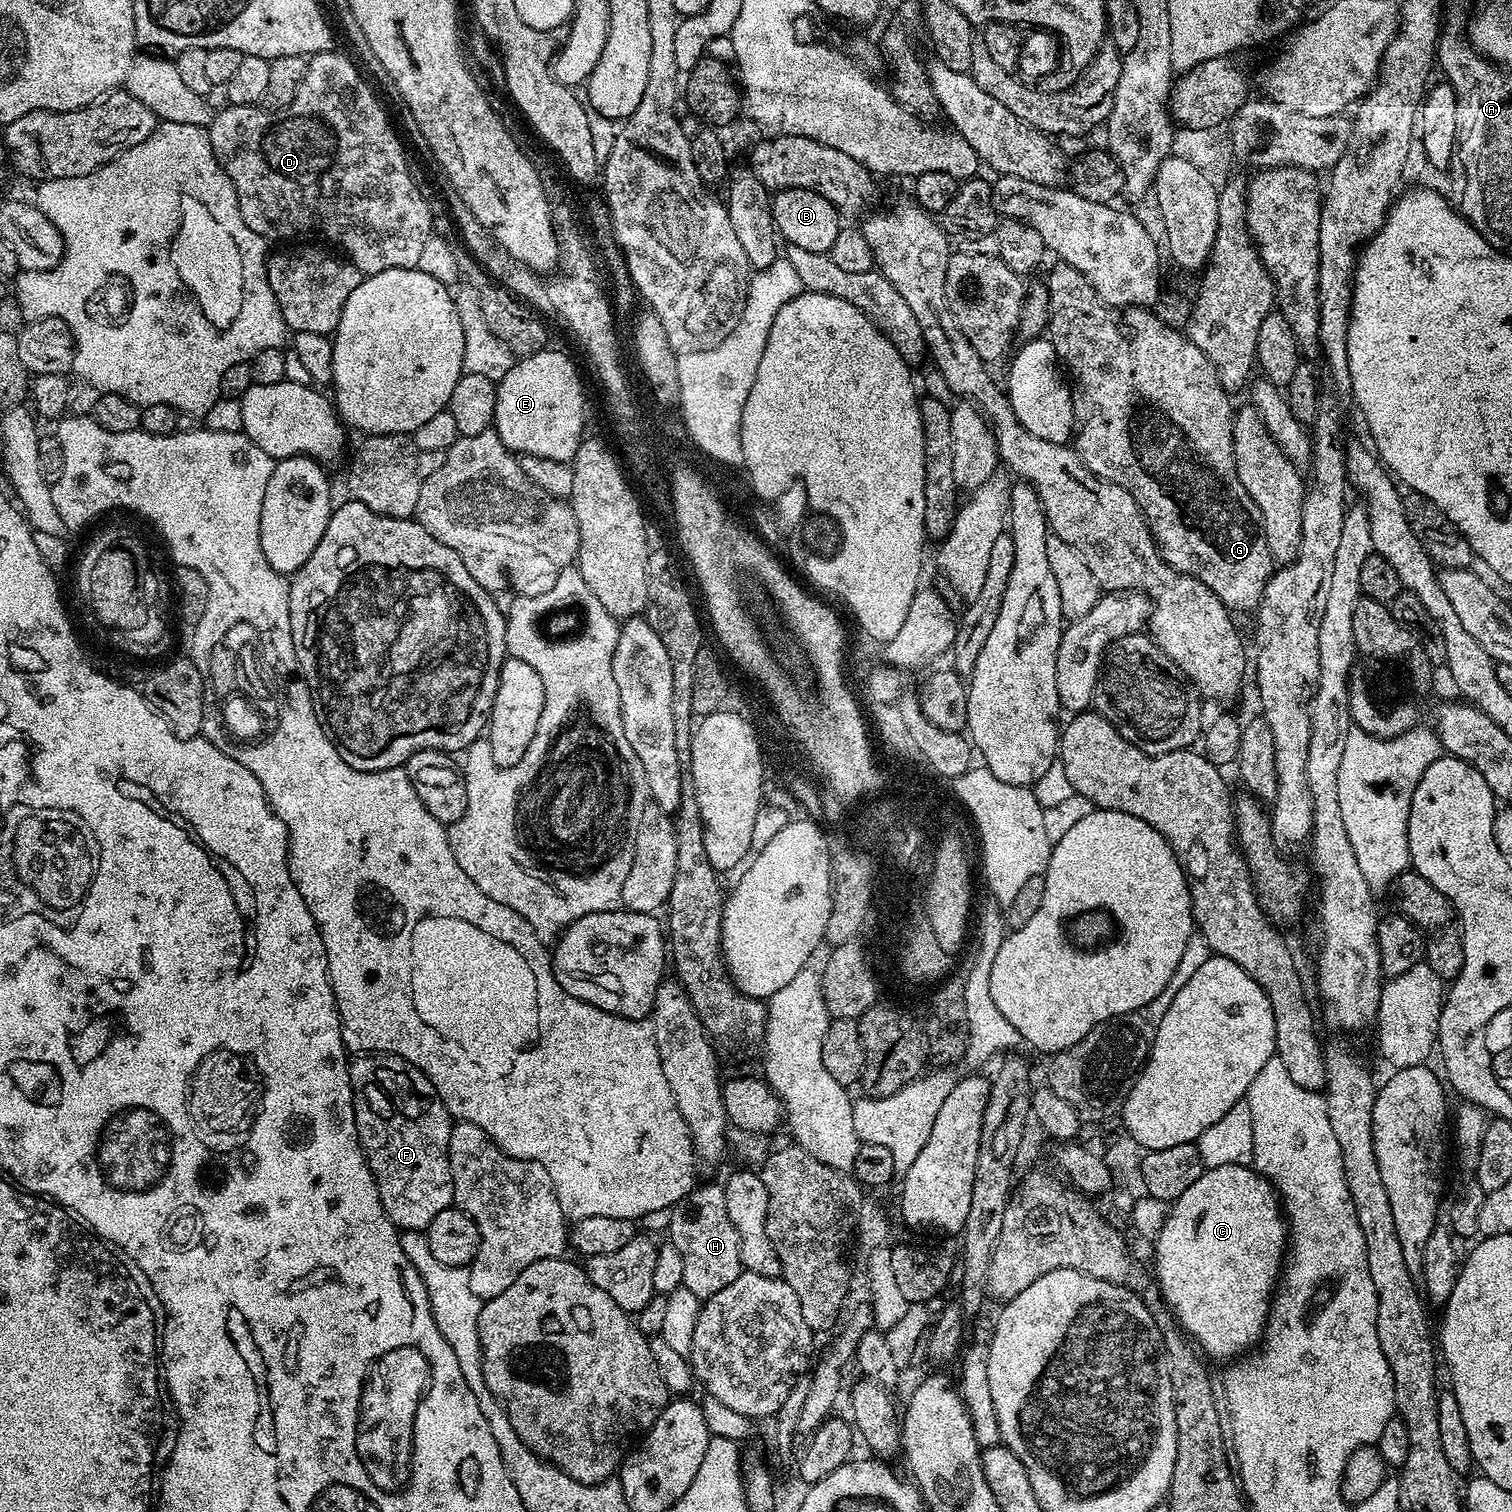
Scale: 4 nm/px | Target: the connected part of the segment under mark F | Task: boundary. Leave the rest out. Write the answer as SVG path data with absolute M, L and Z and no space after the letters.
M360 1054L349 1063L348 1073L352 1083L352 1105L356 1119L356 1133L364 1151L366 1162L374 1174L382 1206L397 1229L406 1232L424 1232L442 1210L453 1207L452 1175L450 1174L450 1134L453 1119L434 1090L430 1078L410 1062L387 1054Z

